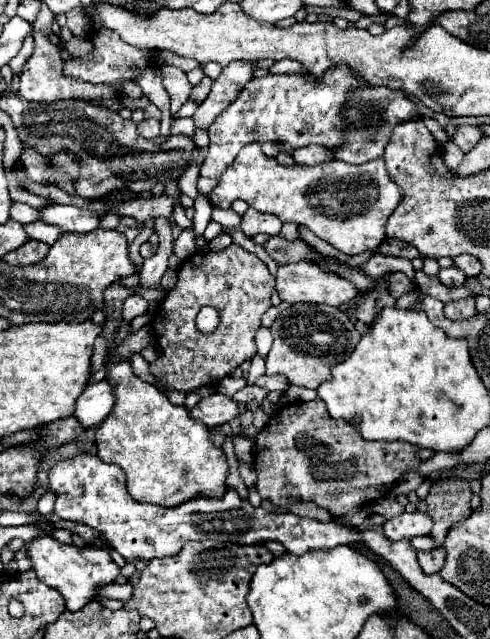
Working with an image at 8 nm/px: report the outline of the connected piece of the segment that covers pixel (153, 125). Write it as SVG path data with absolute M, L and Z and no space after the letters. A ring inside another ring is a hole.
M155 118L143 120L143 122L137 126L137 132L139 132L143 138L157 138L157 136L159 136L159 120L155 120Z

